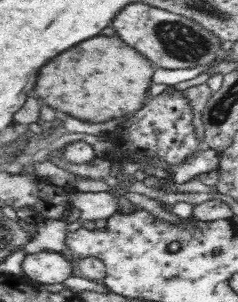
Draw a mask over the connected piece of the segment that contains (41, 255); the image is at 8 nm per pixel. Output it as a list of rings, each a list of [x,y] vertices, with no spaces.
[[[46,250],[26,255],[22,269],[27,280],[52,285],[62,283],[72,276],[74,266],[62,253]]]

